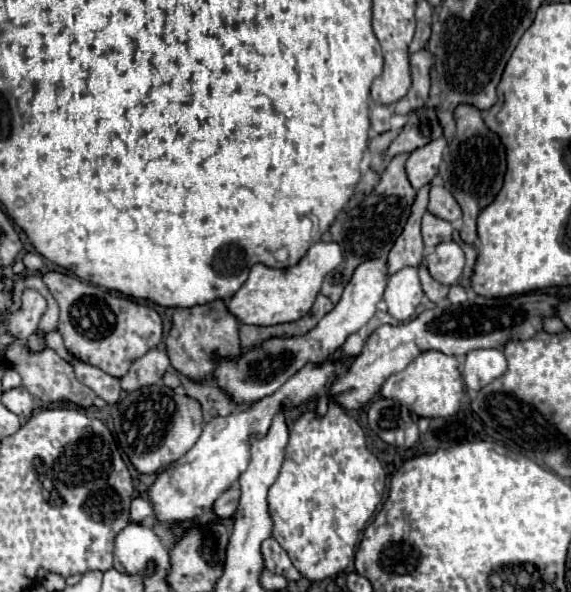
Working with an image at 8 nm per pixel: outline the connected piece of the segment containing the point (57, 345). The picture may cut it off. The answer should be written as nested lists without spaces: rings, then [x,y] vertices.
[[[51,331],[51,333],[41,333],[43,335],[43,339],[45,339],[45,345],[47,347],[51,347],[59,357],[63,357],[63,359],[67,359],[67,361],[73,361],[73,355],[65,349],[65,345],[63,345],[63,339],[61,339],[61,335],[57,333],[57,331]]]

